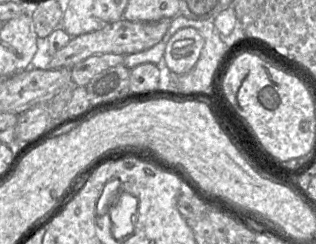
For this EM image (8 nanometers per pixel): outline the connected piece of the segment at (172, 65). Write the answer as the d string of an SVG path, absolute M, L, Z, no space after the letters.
M194 28L178 30L168 41L163 64L165 72L182 75L189 72L199 59L204 39Z

